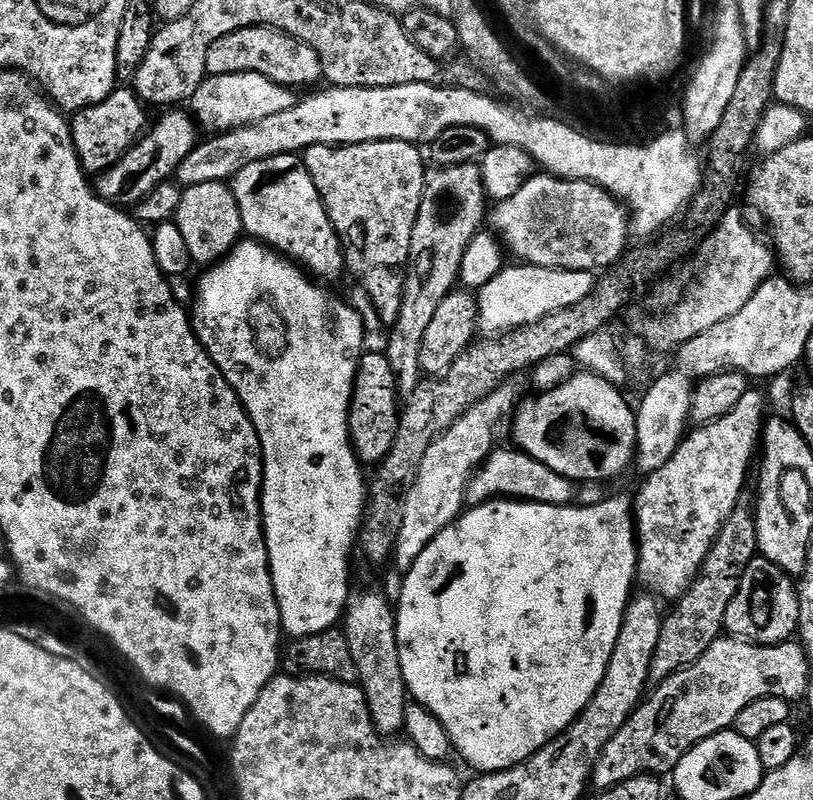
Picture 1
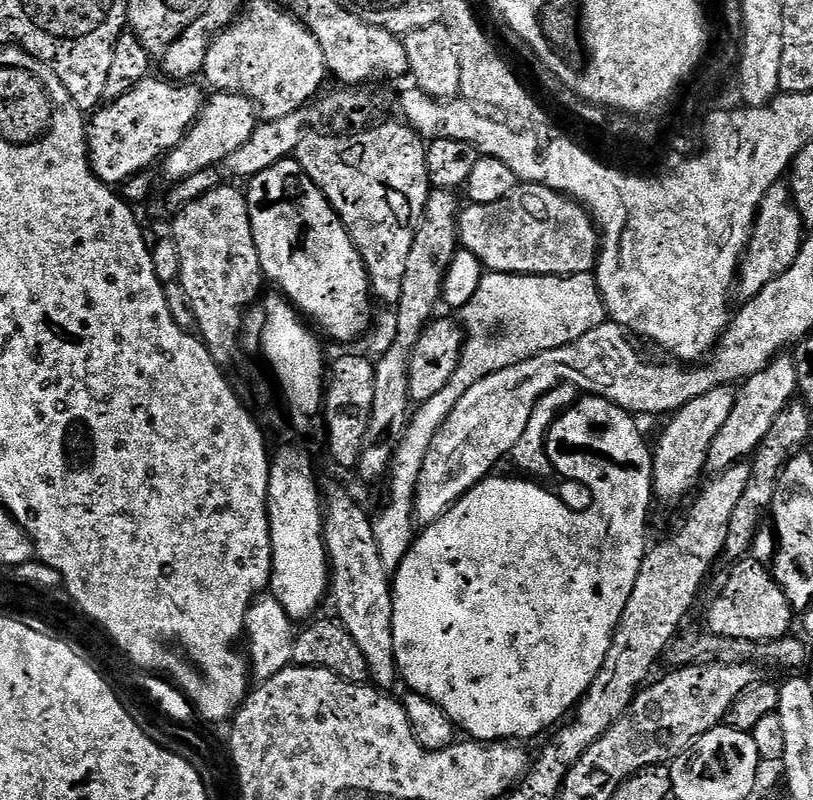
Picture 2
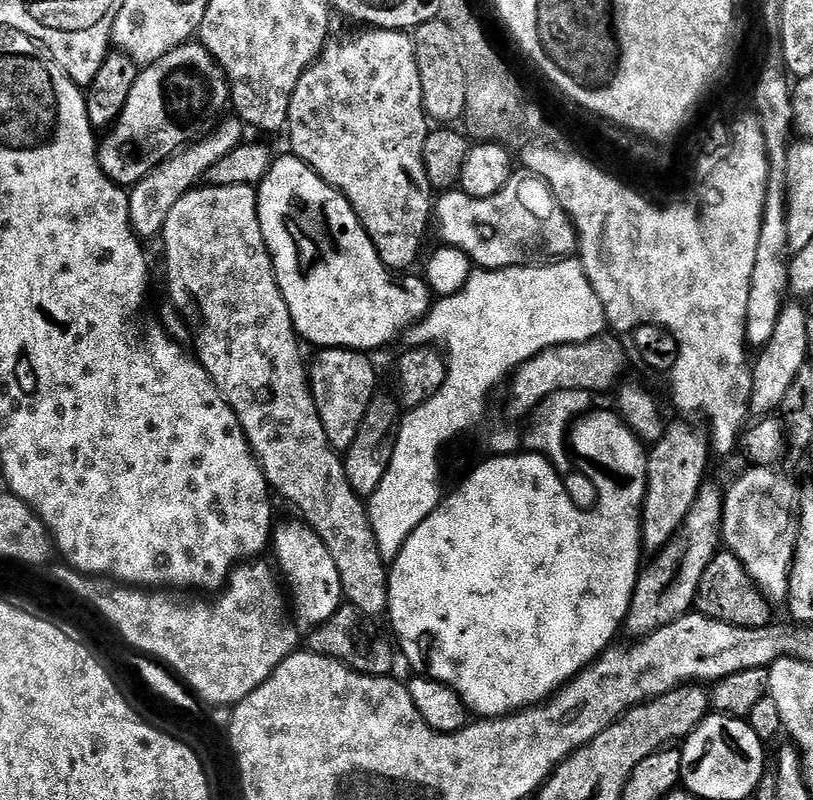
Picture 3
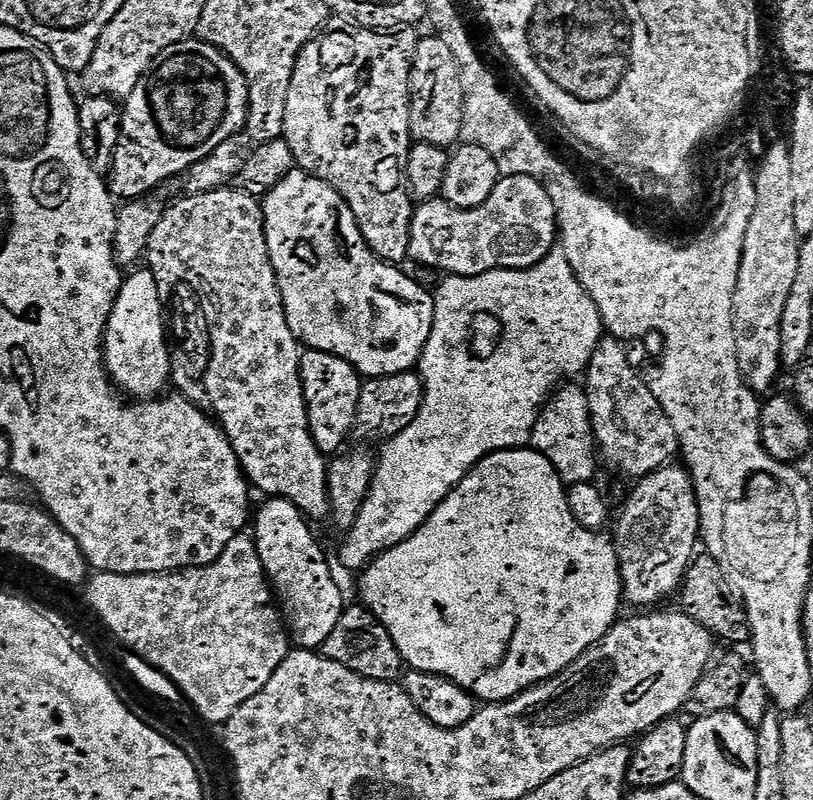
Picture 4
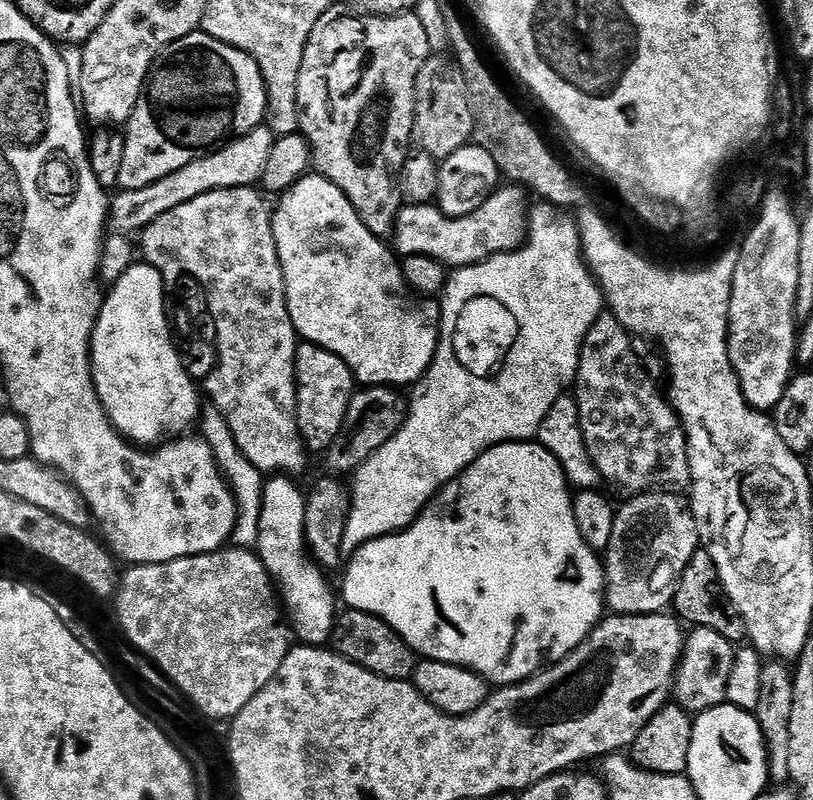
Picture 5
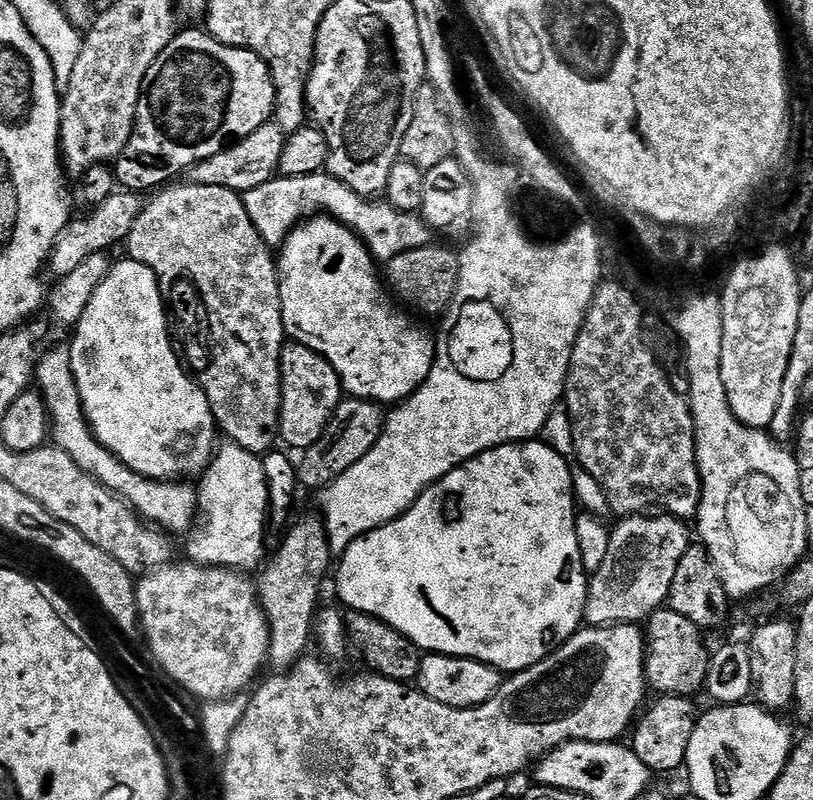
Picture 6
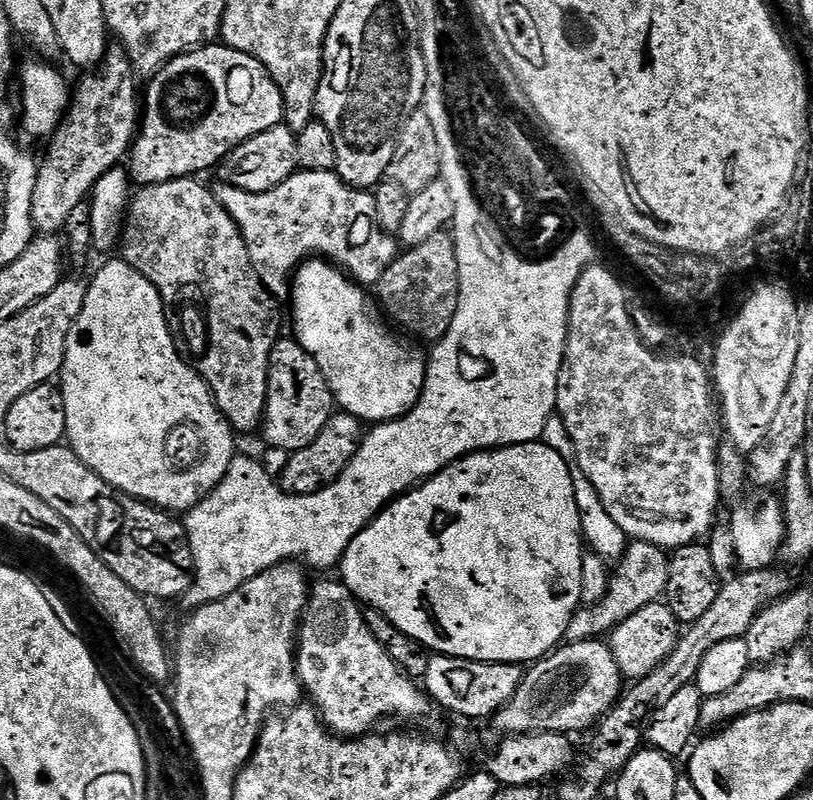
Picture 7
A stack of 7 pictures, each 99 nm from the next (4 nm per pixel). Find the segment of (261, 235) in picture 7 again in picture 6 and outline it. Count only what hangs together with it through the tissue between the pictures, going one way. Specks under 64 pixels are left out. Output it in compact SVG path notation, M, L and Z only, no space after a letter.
M315 172L312 176L281 176L266 181L262 186L252 188L243 193L246 212L250 214L250 222L262 234L268 247L276 250L283 245L293 228L305 218L320 213L327 213L333 220L351 228L365 244L377 261L393 260L400 252L418 250L422 246L433 243L434 232L424 223L419 215L399 212L387 202L373 202L350 190L341 180Z

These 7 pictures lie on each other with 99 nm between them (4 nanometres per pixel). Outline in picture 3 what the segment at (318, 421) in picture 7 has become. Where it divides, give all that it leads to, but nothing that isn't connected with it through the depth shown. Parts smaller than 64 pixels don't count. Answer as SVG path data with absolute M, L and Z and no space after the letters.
M325 348L315 353L316 361L310 364L310 389L312 398L316 403L316 409L321 422L328 435L328 440L337 453L347 452L348 447L354 442L354 438L360 429L360 423L368 413L368 407L373 402L376 392L376 368L371 364L369 357L363 352L352 352L348 348Z

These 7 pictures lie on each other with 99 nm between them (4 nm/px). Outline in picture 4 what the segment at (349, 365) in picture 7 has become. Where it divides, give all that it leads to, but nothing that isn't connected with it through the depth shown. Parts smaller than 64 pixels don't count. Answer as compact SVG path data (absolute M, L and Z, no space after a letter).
M293 170L274 186L274 190L270 190L267 196L263 197L262 207L264 209L266 246L270 254L270 262L276 271L276 281L280 287L282 302L286 310L286 322L301 345L314 352L329 352L346 362L350 362L364 378L413 371L419 365L420 355L424 352L426 342L430 338L430 330L434 326L435 295L417 277L416 281L414 277L407 276L403 272L405 270L403 267L390 264L387 260L381 260L379 256L372 253L348 203L330 185L319 180L317 176L312 176L308 172Z

